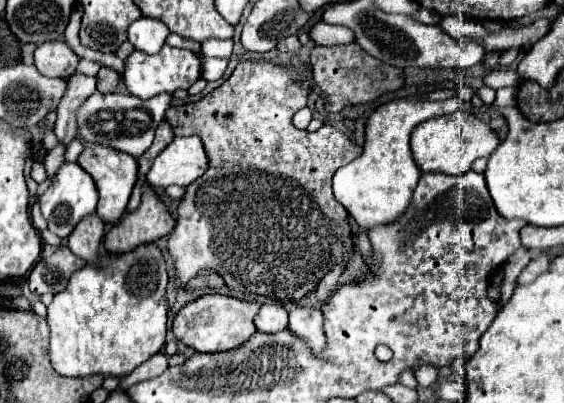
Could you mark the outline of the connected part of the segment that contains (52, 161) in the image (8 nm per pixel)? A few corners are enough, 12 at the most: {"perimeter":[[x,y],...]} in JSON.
{"perimeter":[[57,143],[45,157],[47,177],[65,163],[65,145]]}

